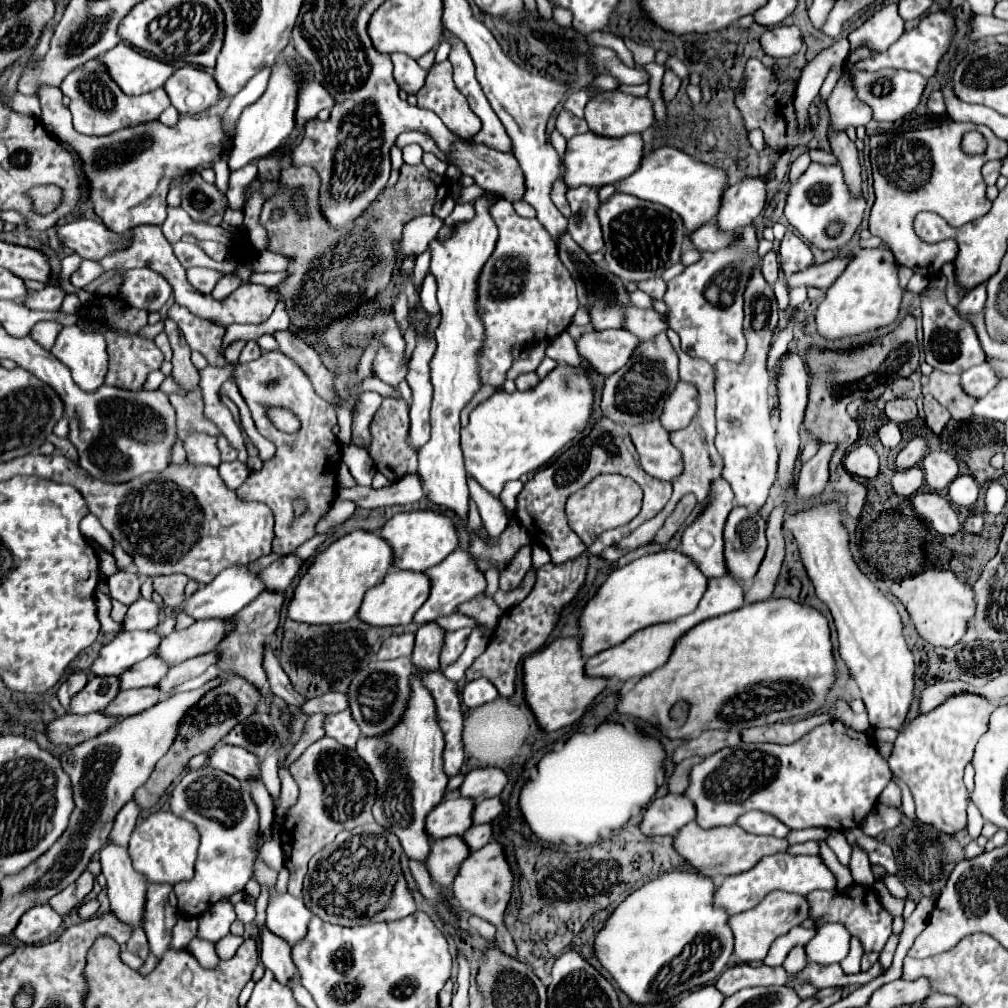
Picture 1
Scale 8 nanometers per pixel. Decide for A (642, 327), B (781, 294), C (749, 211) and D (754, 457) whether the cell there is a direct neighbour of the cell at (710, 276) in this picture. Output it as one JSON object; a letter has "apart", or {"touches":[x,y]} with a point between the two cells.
{"A":{"touches":[666,321]},"B":"apart","C":{"touches":[746,225]},"D":{"touches":[743,320]}}

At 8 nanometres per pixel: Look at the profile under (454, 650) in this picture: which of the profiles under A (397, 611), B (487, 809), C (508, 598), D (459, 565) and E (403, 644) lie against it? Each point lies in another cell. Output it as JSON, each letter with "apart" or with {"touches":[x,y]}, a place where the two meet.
{"A":"apart","B":"apart","C":"apart","D":"apart","E":"apart"}

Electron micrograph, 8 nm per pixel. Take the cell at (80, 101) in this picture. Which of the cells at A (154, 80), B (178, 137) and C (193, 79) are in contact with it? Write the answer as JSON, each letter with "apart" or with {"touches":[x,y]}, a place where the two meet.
{"A":{"touches":[115,81]},"B":{"touches":[107,133]},"C":{"touches":[167,94]}}

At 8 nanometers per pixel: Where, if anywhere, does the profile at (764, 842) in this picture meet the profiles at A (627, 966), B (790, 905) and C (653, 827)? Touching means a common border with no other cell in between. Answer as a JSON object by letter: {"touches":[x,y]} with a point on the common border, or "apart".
{"A":{"touches":[704,874]},"B":"apart","C":{"touches":[682,827]}}

